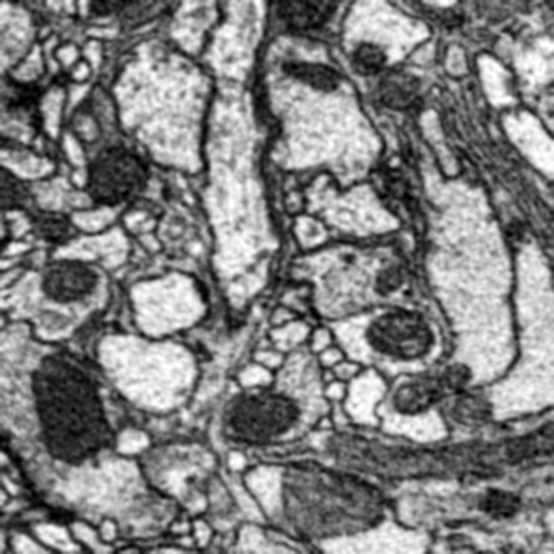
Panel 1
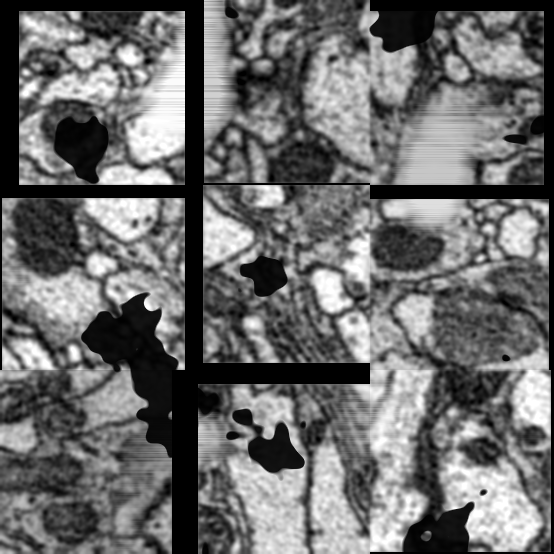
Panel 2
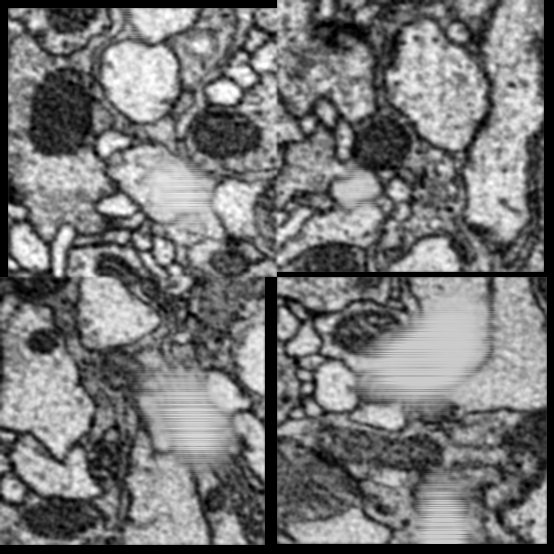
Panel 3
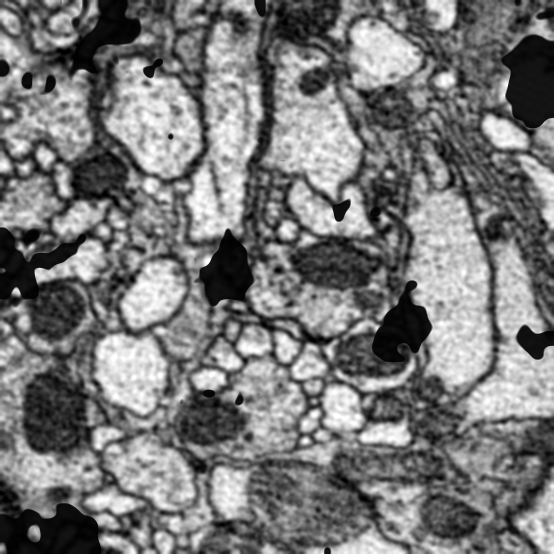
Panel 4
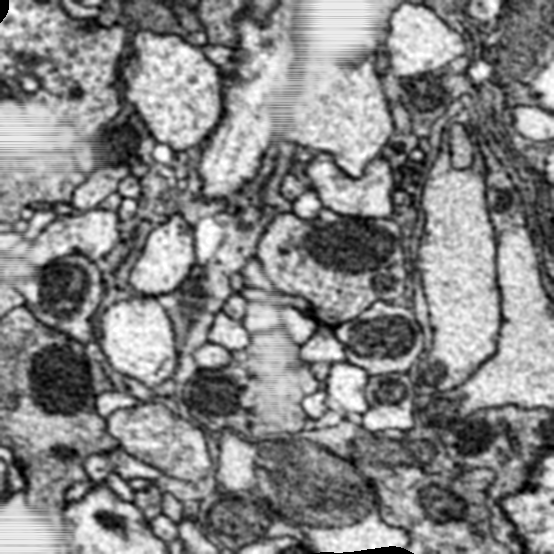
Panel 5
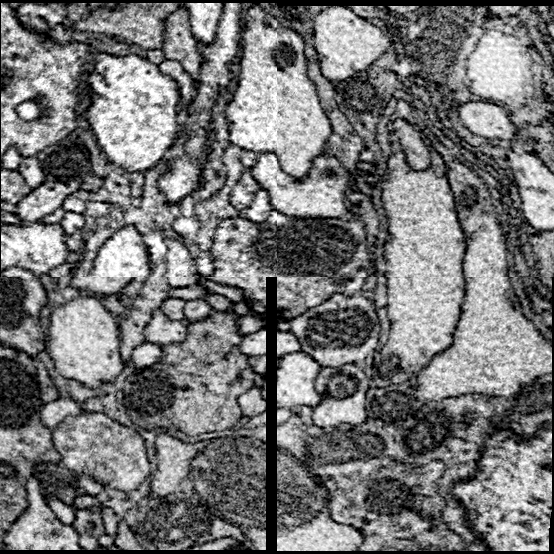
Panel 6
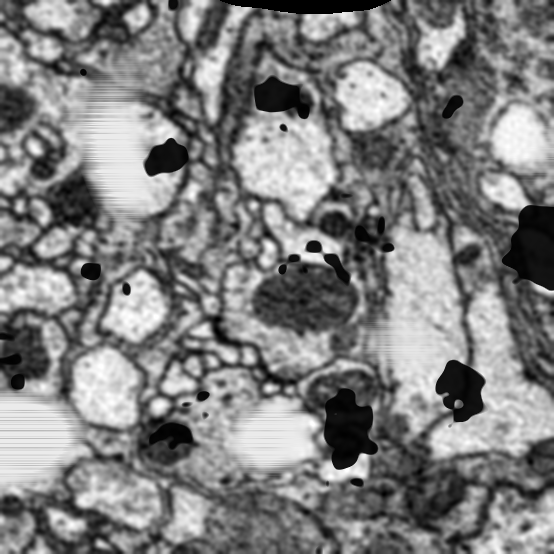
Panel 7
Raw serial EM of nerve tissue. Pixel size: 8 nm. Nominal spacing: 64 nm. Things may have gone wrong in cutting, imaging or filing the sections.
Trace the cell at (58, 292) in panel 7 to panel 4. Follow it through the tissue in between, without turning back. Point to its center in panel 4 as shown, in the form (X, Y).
(85, 261)

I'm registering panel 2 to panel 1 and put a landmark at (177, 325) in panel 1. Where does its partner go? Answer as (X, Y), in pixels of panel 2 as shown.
(161, 154)

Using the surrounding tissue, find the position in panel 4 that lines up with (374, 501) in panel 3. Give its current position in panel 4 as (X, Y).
(388, 519)

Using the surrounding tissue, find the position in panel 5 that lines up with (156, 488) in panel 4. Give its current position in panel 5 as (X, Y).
(165, 455)

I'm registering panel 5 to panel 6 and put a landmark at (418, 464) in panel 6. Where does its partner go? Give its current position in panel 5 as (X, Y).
(463, 472)

